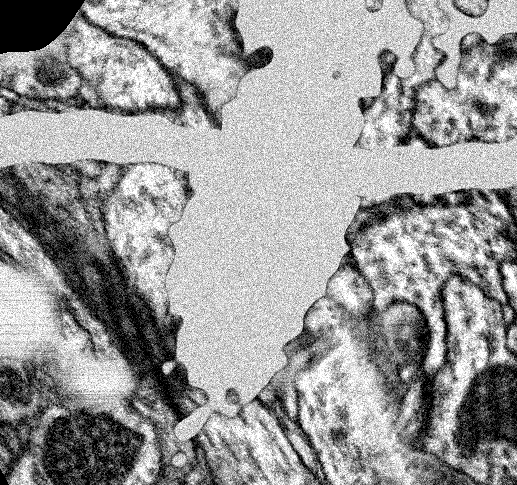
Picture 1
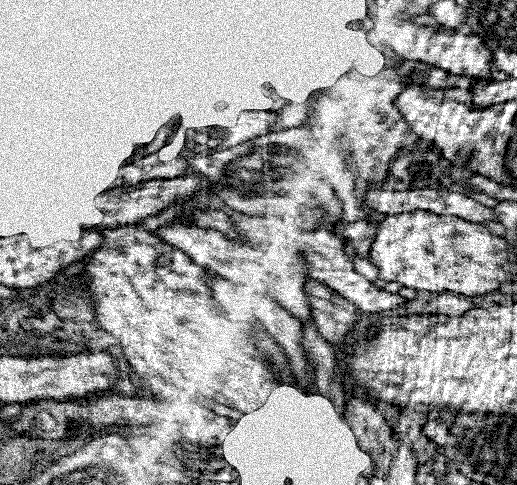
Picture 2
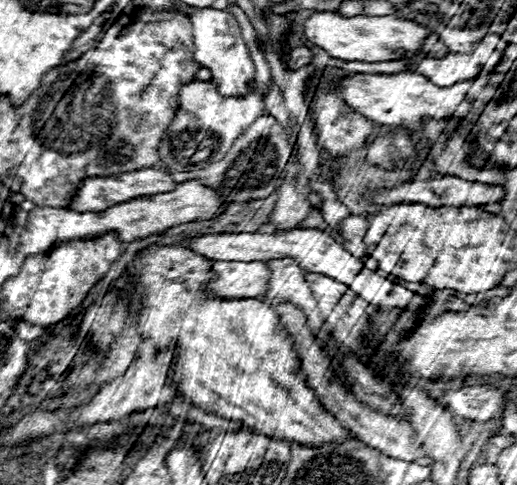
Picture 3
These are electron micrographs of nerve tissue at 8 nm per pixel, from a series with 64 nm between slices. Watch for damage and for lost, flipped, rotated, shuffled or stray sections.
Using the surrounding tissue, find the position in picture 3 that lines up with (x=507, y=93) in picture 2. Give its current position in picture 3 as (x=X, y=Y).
(x=467, y=70)

